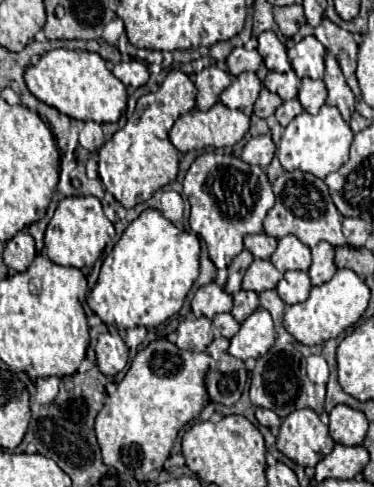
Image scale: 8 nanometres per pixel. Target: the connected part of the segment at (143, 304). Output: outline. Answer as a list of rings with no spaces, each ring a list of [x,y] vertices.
[[[158,210],[142,212],[120,236],[102,262],[100,278],[88,296],[88,306],[100,320],[118,330],[158,326],[176,314],[198,278],[200,242],[194,234],[178,230]]]

